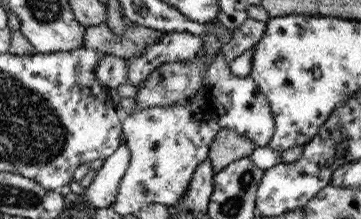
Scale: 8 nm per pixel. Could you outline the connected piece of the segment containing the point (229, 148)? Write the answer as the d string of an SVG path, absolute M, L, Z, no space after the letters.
M220 129L209 146L207 159L211 162L213 173L219 173L229 163L248 157L256 148L256 144L233 129Z

